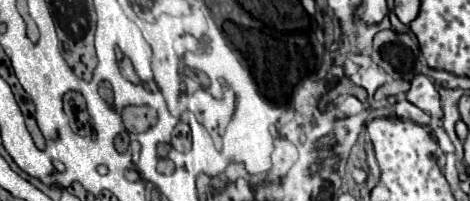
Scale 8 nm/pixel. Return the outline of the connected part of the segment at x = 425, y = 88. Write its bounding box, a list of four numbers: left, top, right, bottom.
[406,74,442,118]

